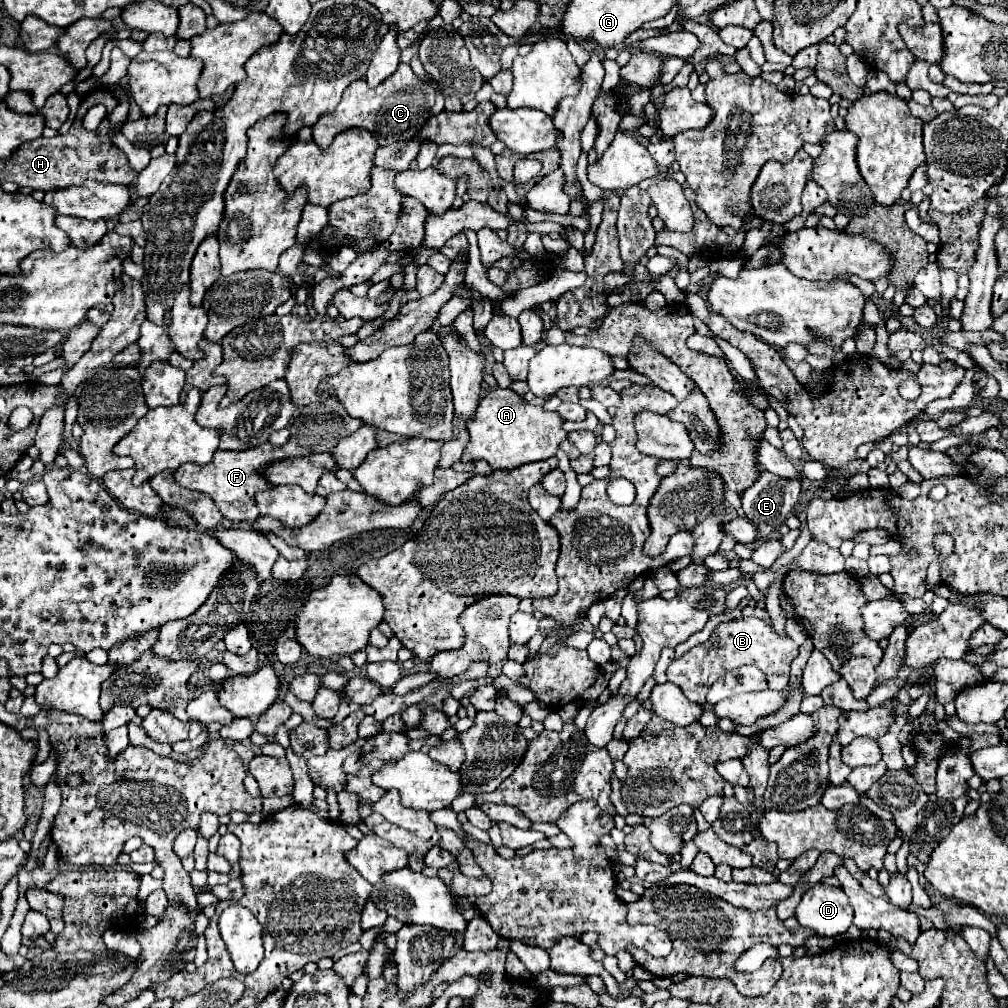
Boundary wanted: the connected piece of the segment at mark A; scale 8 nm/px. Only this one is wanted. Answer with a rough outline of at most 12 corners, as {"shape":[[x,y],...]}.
{"shape":[[511,389],[467,423],[463,463],[515,469],[557,453],[563,419]]}

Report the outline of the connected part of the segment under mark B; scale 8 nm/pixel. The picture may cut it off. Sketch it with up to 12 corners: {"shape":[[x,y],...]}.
{"shape":[[759,617],[719,623],[709,641],[667,667],[689,701],[755,665],[787,687],[799,645]]}

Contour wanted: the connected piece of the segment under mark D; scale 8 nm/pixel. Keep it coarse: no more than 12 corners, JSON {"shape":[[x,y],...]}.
{"shape":[[817,883],[795,917],[815,935],[851,927],[853,909],[841,887]]}

